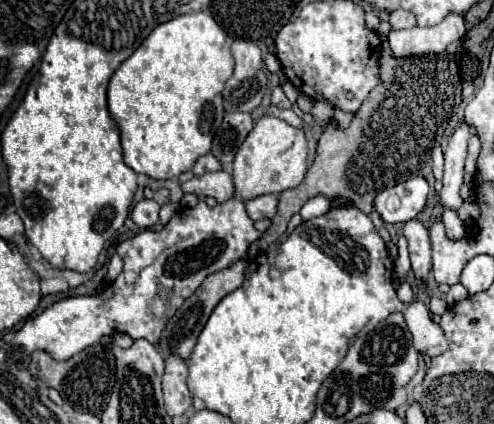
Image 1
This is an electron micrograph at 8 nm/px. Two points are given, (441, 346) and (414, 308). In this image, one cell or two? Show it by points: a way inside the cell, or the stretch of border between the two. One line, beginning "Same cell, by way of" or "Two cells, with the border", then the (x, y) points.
Same cell, by way of (443, 344)

